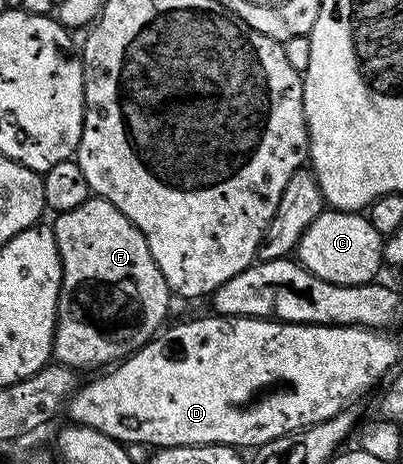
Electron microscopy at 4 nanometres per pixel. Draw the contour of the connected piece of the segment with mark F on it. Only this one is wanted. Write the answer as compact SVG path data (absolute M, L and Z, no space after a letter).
M89 196L82 204L78 204L78 208L59 211L55 215L55 218L56 222L53 221L51 223L51 228L52 233L56 236L60 263L64 269L64 275L60 281L60 295L56 301L56 331L52 337L52 352L55 361L59 365L71 366L80 372L84 372L87 366L105 365L104 367L107 367L109 364L119 363L121 360L127 358L129 354L136 353L141 346L146 345L157 331L165 325L164 317L168 314L168 298L170 299L168 285L164 283L162 272L158 272L158 268L146 248L146 240L138 232L138 228L134 228L134 224L130 224L130 220L126 220L126 216L122 216L122 212L118 212L118 208L114 208L114 204L110 204L104 198Z

